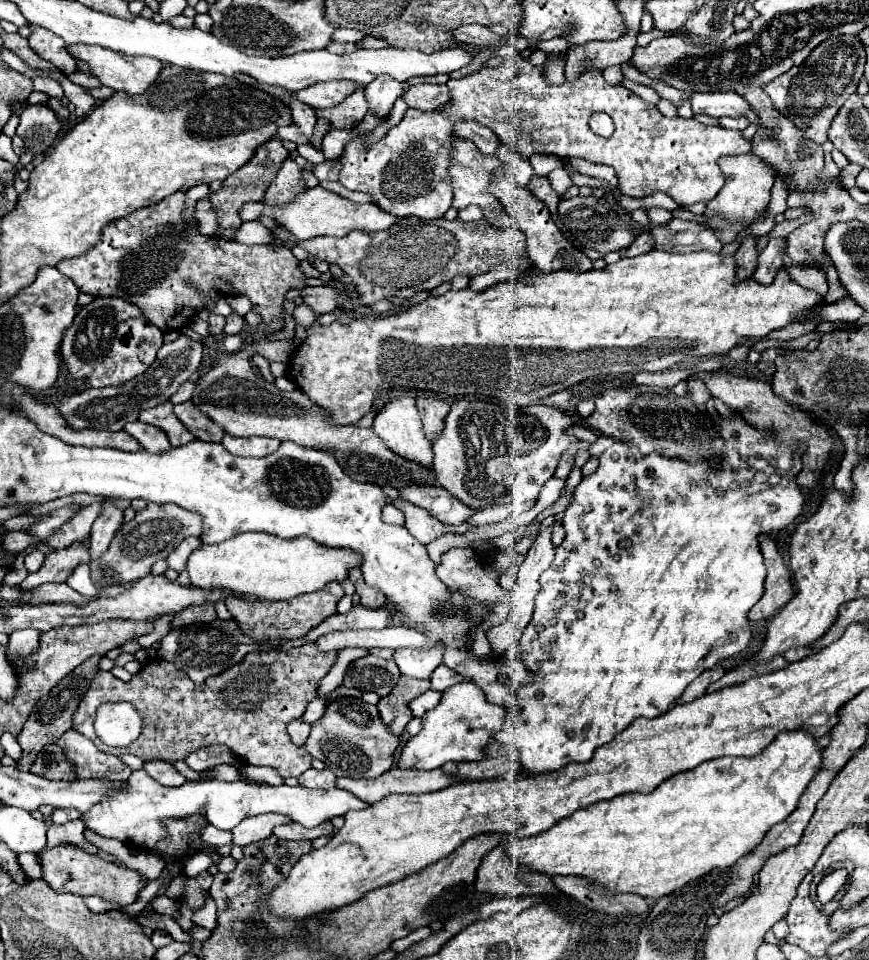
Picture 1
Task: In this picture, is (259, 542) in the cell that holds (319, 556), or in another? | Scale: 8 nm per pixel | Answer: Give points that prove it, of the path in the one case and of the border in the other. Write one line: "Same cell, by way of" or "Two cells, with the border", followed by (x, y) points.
Same cell, by way of (290, 555)

